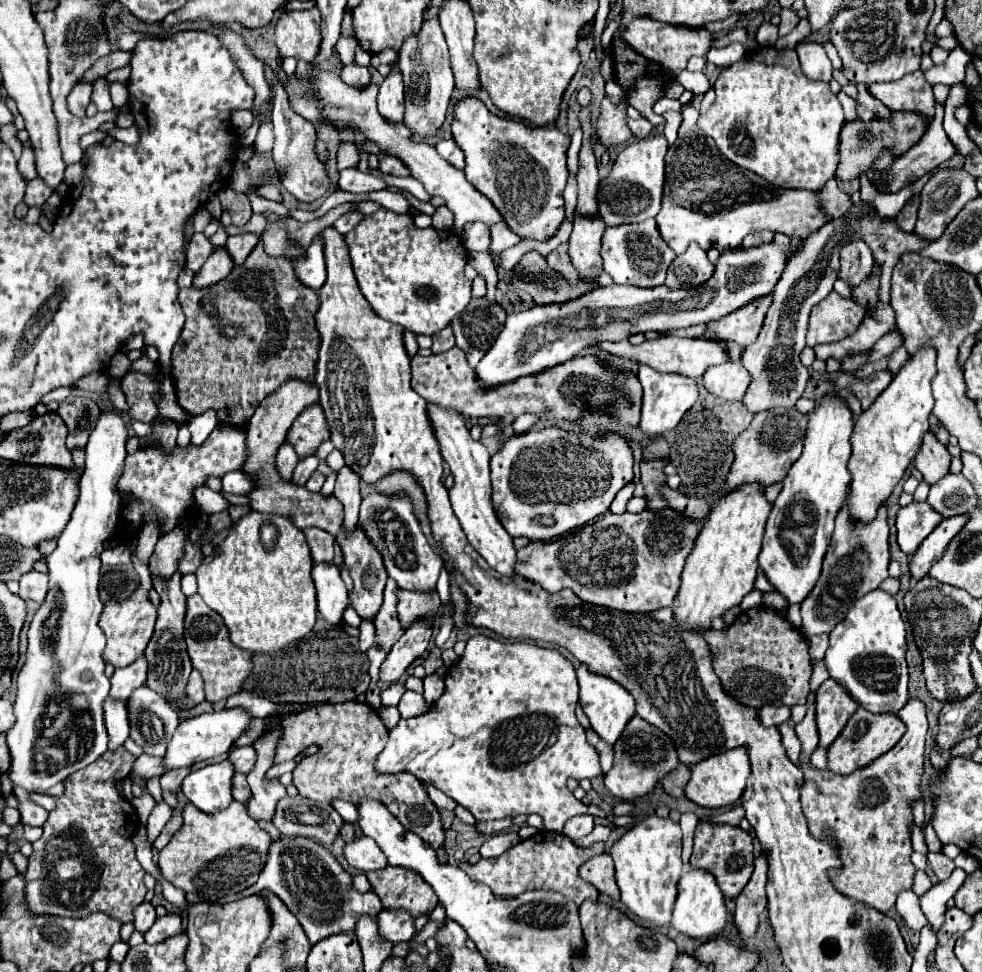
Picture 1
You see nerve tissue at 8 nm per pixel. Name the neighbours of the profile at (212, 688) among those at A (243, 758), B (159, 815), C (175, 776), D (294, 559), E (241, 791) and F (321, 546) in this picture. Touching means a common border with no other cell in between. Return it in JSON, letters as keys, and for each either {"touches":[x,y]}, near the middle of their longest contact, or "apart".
{"A":"apart","B":"apart","C":"apart","D":{"touches":[224,624]},"E":"apart","F":"apart"}

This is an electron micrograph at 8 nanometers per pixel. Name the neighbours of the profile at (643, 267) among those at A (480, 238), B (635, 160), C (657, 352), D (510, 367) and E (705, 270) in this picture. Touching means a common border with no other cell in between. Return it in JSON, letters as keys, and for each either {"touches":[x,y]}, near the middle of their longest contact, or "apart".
{"A":"apart","B":{"touches":[630,223]},"C":"apart","D":{"touches":[637,286]},"E":{"touches":[667,269]}}

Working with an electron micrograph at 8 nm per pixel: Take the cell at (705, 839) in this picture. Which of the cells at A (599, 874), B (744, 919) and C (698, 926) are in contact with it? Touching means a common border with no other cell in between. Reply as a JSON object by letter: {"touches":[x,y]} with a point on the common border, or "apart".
{"A":"apart","B":{"touches":[747,881]},"C":{"touches":[714,879]}}

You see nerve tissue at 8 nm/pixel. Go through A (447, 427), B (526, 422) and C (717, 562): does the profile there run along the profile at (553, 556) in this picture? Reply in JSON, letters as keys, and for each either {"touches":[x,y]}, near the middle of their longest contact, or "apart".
{"A":{"touches":[515,562]},"B":"apart","C":{"touches":[686,560]}}

